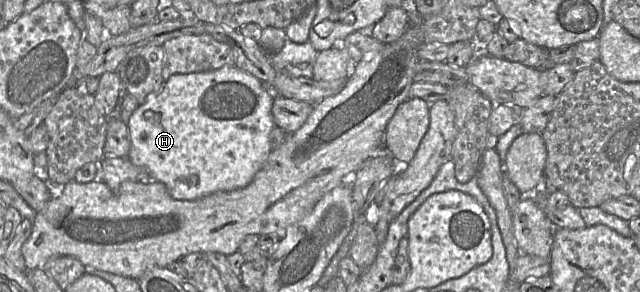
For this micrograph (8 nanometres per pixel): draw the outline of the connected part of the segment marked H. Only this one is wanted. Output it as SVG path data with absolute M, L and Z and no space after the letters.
M225 65L217 70L189 74L174 74L163 85L162 89L149 95L132 113L127 125L130 140L128 159L136 167L144 170L150 180L164 183L171 196L178 200L196 200L219 191L233 191L246 187L256 173L264 166L272 151L270 133L275 127L272 117L272 104L275 94L256 77L237 68Z

